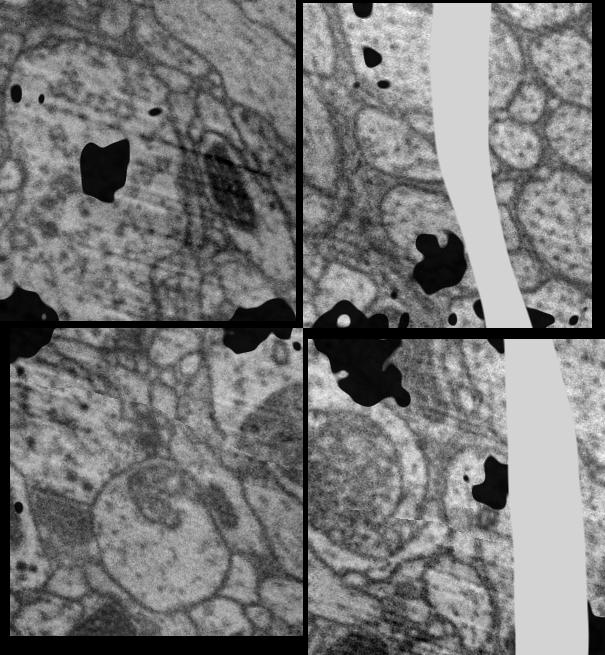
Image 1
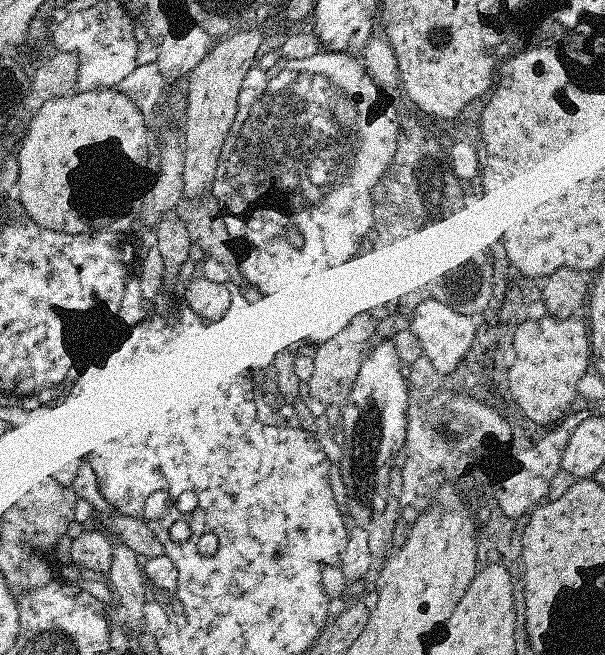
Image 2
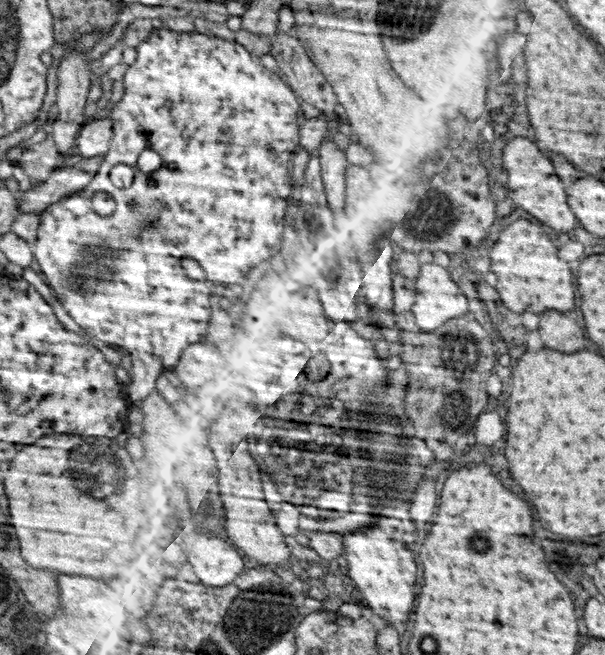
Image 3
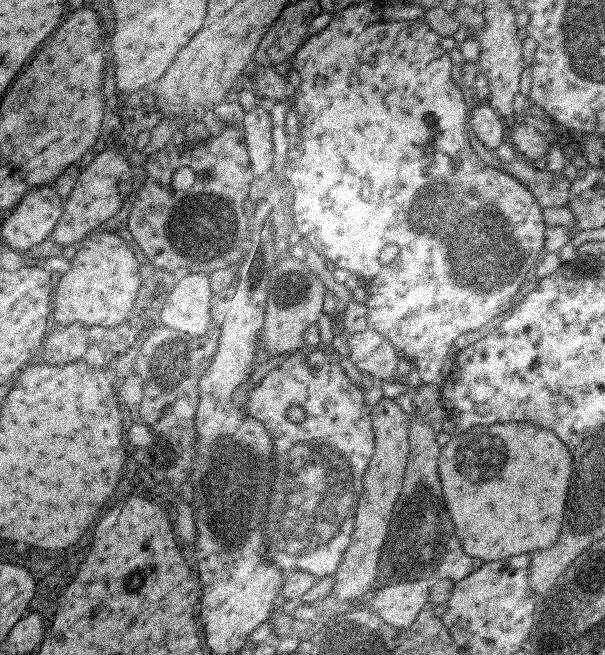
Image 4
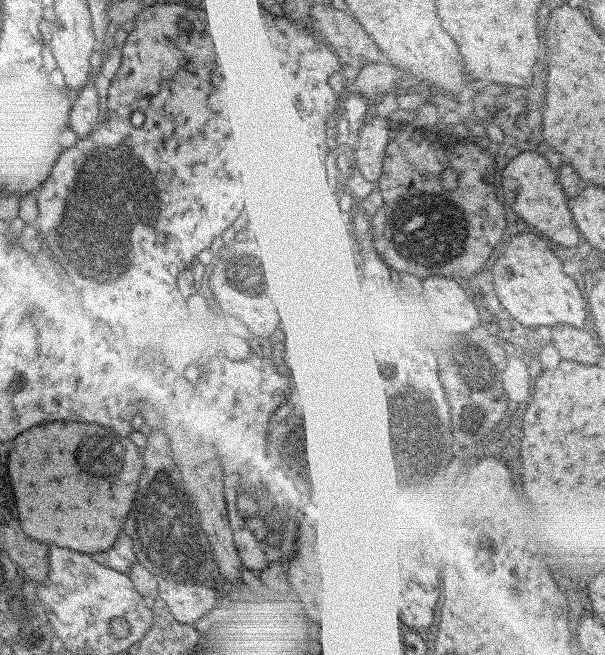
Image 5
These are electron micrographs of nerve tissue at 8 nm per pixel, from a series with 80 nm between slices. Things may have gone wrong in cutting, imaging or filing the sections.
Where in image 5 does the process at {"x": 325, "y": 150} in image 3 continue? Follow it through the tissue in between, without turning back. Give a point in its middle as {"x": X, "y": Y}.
{"x": 369, "y": 152}

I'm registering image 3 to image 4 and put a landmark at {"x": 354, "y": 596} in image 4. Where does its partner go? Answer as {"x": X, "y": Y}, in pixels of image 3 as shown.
{"x": 261, "y": 554}

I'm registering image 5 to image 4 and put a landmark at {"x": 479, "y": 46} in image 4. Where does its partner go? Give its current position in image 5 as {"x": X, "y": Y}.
{"x": 91, "y": 27}

